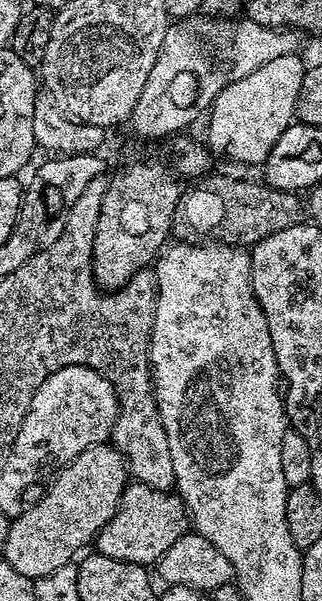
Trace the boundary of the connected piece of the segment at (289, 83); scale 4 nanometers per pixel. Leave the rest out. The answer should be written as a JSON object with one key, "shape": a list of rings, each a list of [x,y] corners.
{"shape":[[[298,54],[280,56],[280,60],[256,68],[256,72],[244,80],[236,80],[218,93],[208,111],[209,145],[215,151],[223,150],[238,162],[265,163],[268,152],[272,152],[272,144],[276,144],[295,121],[296,96],[300,96],[300,80],[304,80],[306,71],[300,59]]]}

